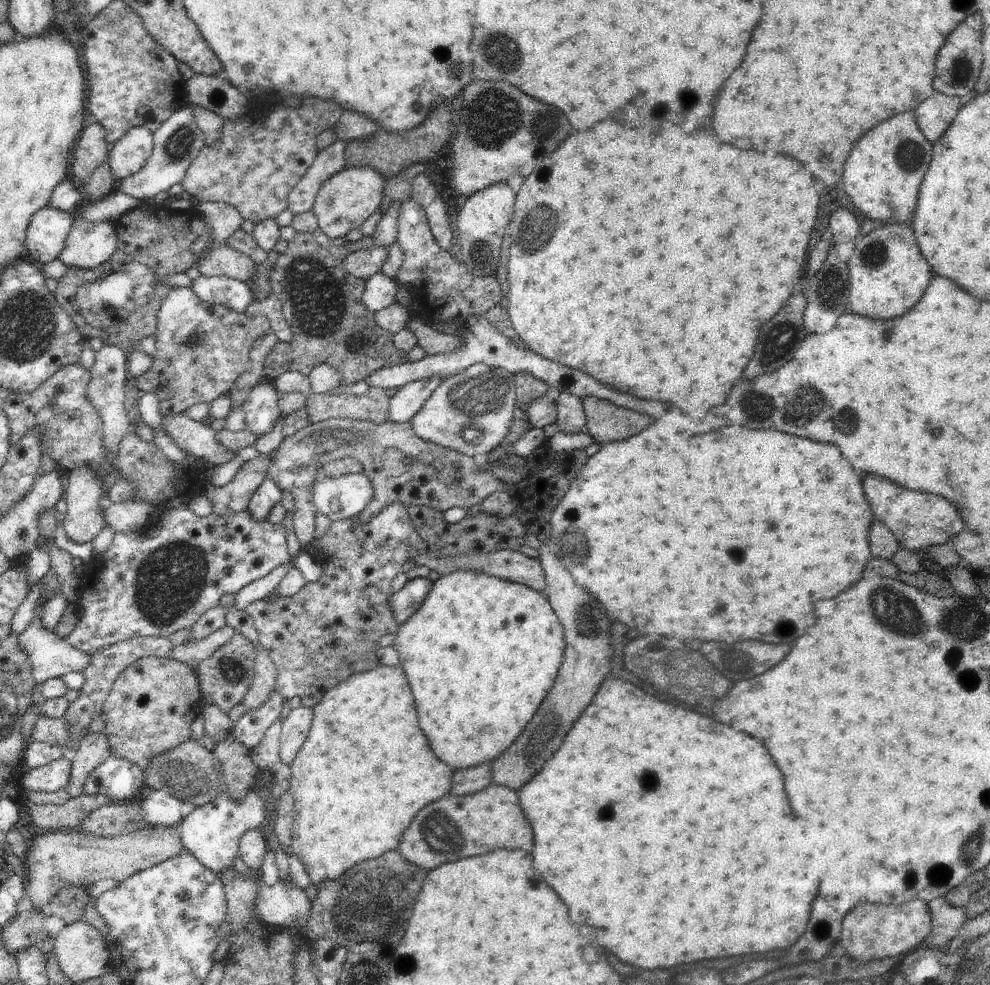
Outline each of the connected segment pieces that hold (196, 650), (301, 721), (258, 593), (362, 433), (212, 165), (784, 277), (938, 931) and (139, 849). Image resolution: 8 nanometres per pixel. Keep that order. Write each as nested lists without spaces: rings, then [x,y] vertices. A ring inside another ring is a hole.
[[[225,624],[222,628],[219,628],[201,641],[192,641],[191,643],[188,642],[188,644],[183,643],[173,646],[169,652],[169,658],[187,664],[194,661],[201,663],[209,656],[212,656],[223,644],[226,644],[236,633],[237,630]]]
[[[300,704],[291,710],[282,723],[279,738],[279,758],[282,763],[286,763],[289,767],[308,736],[313,714],[312,707]]]
[[[292,557],[286,564],[280,565],[278,568],[269,572],[264,578],[251,582],[245,586],[236,596],[234,609],[244,611],[247,606],[253,602],[263,599],[279,586],[279,582],[286,576],[286,573],[295,566],[296,557]]]
[[[329,418],[317,423],[310,423],[292,436],[285,436],[278,448],[269,453],[271,457],[270,467],[267,468],[267,476],[277,482],[282,492],[290,492],[294,498],[294,510],[292,511],[292,527],[294,534],[301,544],[302,551],[311,543],[315,533],[315,518],[318,510],[312,498],[312,487],[317,476],[321,475],[321,468],[329,462],[346,456],[353,456],[363,464],[364,472],[371,478],[375,493],[370,504],[353,516],[353,520],[360,525],[369,523],[382,512],[384,507],[392,503],[408,505],[425,505],[439,511],[448,510],[453,506],[472,508],[474,504],[480,504],[493,492],[506,491],[512,493],[512,489],[505,482],[496,479],[492,472],[480,472],[474,464],[474,459],[455,450],[425,441],[420,438],[413,429],[411,421],[405,423],[380,423],[372,421],[358,421],[351,419]]]
[[[274,94],[270,100],[248,99],[250,112],[240,120],[226,121],[222,127],[222,136],[214,146],[204,145],[200,154],[188,167],[182,179],[183,190],[203,201],[222,201],[238,210],[244,220],[252,220],[257,225],[268,219],[276,219],[289,208],[288,195],[314,162],[318,153],[316,138],[330,130],[340,120],[343,108],[332,101],[318,97],[306,97],[289,101],[276,101]]]
[[[604,120],[592,130],[568,136],[566,146],[562,144],[552,156],[545,158],[524,179],[515,196],[513,217],[508,225],[511,245],[503,261],[509,282],[507,318],[528,349],[536,354],[582,371],[602,384],[622,384],[621,392],[638,396],[640,400],[676,404],[684,414],[702,420],[710,408],[720,406],[728,398],[734,382],[752,360],[760,328],[778,314],[792,296],[796,284],[802,280],[806,270],[804,258],[816,224],[818,202],[820,194],[814,188],[812,174],[794,158],[742,150],[724,144],[710,130],[696,130],[684,136],[682,128],[674,124],[658,134],[652,134],[646,128],[636,130]]]
[[[945,897],[930,901],[929,909],[931,910],[931,923],[933,925],[931,933],[924,942],[924,946],[943,950],[962,930],[964,923],[968,919],[966,911],[963,907],[955,907],[948,904]]]
[[[178,826],[137,830],[133,833],[107,837],[74,831],[58,831],[38,835],[32,842],[25,865],[28,868],[25,906],[43,912],[51,898],[68,885],[92,886],[98,880],[113,878],[125,881],[130,875],[160,865],[180,854],[186,854]]]

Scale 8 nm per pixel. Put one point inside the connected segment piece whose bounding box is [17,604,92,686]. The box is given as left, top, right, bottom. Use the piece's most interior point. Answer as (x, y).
(51, 656)

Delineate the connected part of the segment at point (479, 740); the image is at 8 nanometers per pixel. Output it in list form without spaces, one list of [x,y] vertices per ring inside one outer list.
[[[456,571],[439,577],[433,582],[432,588],[420,605],[418,612],[398,627],[396,640],[392,646],[399,652],[399,662],[406,673],[416,710],[420,716],[420,728],[426,734],[430,748],[436,754],[436,758],[446,762],[456,771],[493,763],[507,748],[514,744],[514,741],[525,731],[527,724],[532,720],[538,707],[554,686],[564,658],[565,630],[549,600],[543,598],[543,594],[527,586],[474,571]]]

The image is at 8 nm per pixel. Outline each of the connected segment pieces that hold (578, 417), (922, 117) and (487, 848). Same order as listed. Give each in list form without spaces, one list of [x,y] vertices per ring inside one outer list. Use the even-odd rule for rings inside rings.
[[[559,393],[557,401],[556,426],[558,430],[568,434],[584,432],[586,417],[583,407],[583,399],[570,393]]]
[[[934,92],[920,108],[916,108],[916,122],[920,132],[934,144],[952,124],[969,96],[959,97]]]
[[[494,783],[483,791],[452,796],[428,804],[404,831],[397,846],[402,856],[419,867],[432,871],[446,863],[457,863],[468,856],[485,855],[495,850],[520,849],[531,853],[534,848],[533,828],[522,810],[518,793]]]

